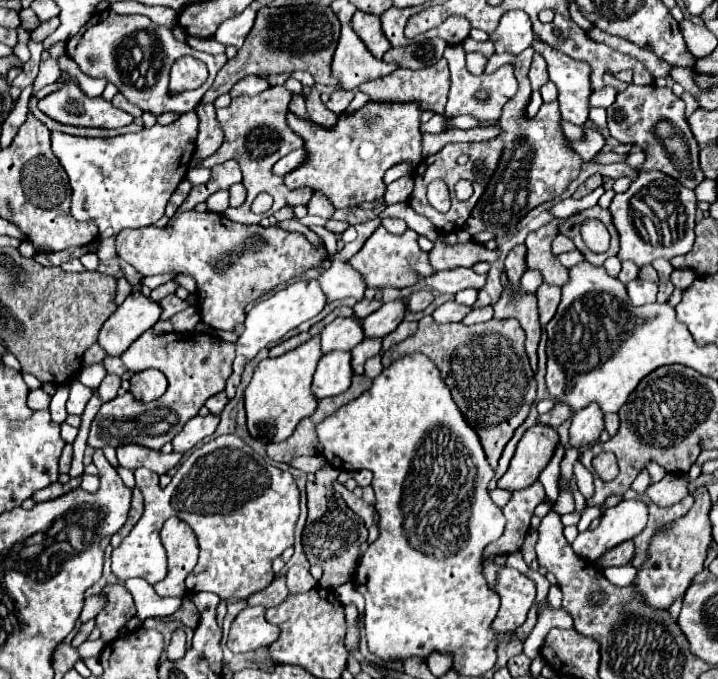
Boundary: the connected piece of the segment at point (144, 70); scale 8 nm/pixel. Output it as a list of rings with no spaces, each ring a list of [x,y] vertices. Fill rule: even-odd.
[[[110,8],[94,14],[86,22],[84,30],[66,42],[66,52],[80,66],[80,70],[86,76],[108,78],[108,82],[118,86],[118,90],[126,96],[128,102],[132,102],[138,108],[142,108],[144,112],[152,112],[156,116],[162,112],[170,112],[170,110],[180,112],[180,114],[194,110],[200,104],[204,92],[214,82],[214,76],[218,74],[218,70],[228,62],[226,54],[212,56],[212,54],[192,50],[188,44],[178,42],[170,28],[150,22],[150,18],[146,18],[146,16],[120,16],[120,14],[112,12]],[[182,56],[194,56],[202,62],[208,62],[210,74],[208,74],[208,80],[200,88],[172,96],[172,94],[166,94],[170,66],[174,64],[174,60],[178,60]]]

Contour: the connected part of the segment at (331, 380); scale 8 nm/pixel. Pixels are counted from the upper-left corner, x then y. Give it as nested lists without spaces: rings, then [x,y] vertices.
[[[334,350],[328,352],[320,358],[318,370],[314,374],[314,384],[312,390],[316,398],[326,398],[326,396],[338,396],[346,388],[350,388],[352,382],[352,366],[350,366],[350,352]]]

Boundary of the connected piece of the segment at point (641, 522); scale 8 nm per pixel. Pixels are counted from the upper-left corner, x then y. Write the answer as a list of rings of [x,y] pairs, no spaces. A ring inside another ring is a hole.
[[[622,500],[620,504],[616,504],[614,508],[606,508],[602,520],[600,520],[600,526],[596,530],[586,530],[586,532],[580,532],[572,544],[574,552],[590,562],[598,560],[604,552],[608,552],[610,548],[626,542],[626,540],[632,540],[636,538],[644,526],[646,526],[646,520],[648,520],[648,506],[646,502],[642,500]]]

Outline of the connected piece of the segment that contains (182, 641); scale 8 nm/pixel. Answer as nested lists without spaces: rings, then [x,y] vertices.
[[[182,628],[174,630],[166,652],[168,652],[168,660],[178,660],[178,658],[184,656],[184,652],[186,652],[186,634],[184,634]]]

